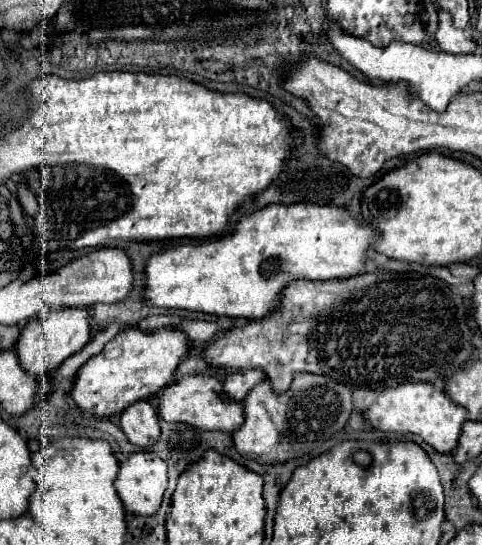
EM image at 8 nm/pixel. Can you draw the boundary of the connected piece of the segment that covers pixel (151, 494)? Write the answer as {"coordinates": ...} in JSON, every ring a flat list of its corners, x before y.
{"coordinates":[[133,453,121,463,115,489,133,515,155,515,167,489,167,465,155,453]]}

